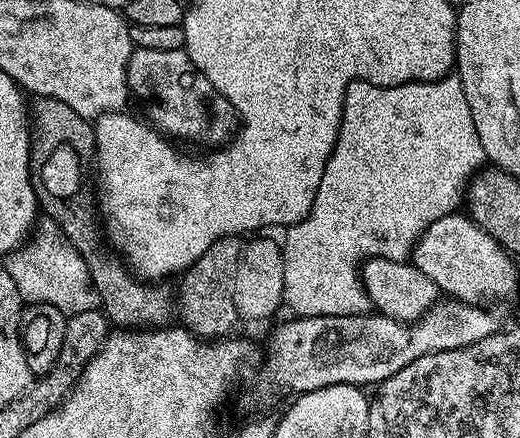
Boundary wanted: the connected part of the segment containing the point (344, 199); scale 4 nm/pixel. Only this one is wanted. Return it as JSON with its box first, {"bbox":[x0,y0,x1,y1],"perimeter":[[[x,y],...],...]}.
{"bbox":[281,75,486,317],"perimeter":[[[448,75],[440,81],[406,81],[403,85],[352,81],[343,100],[343,122],[313,207],[286,230],[287,238],[281,241],[285,267],[283,305],[301,317],[366,314],[372,304],[361,280],[363,262],[369,257],[407,261],[420,235],[434,221],[464,204],[472,177],[486,161],[458,76]]]}

